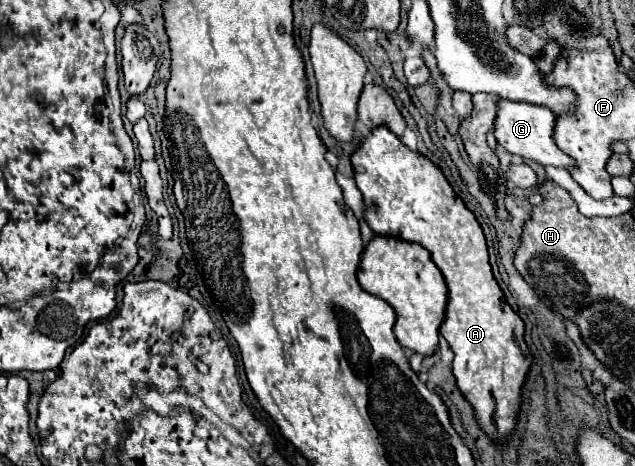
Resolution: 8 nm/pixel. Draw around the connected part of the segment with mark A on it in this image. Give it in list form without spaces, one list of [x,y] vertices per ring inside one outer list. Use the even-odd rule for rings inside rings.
[[[386,125],[372,129],[360,143],[360,147],[350,157],[356,177],[356,187],[360,189],[366,203],[376,203],[378,211],[366,211],[362,217],[366,225],[378,235],[396,235],[404,241],[418,243],[432,253],[432,261],[442,271],[448,285],[448,305],[440,333],[450,343],[454,351],[454,377],[462,395],[472,403],[480,427],[496,441],[504,441],[514,429],[516,413],[520,407],[520,389],[532,357],[524,343],[524,323],[504,301],[504,293],[498,287],[492,267],[488,263],[488,249],[482,229],[472,211],[466,209],[462,199],[454,193],[452,185],[444,177],[442,169],[434,165],[422,153],[410,151]]]

